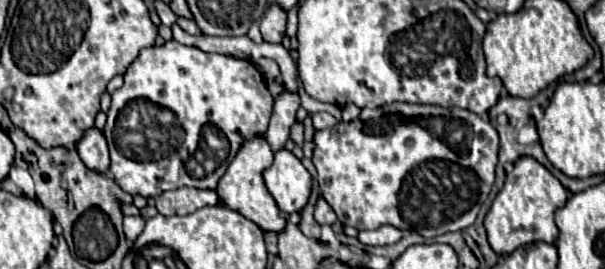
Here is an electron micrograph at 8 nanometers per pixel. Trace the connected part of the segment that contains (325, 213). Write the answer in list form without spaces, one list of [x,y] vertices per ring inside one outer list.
[[[320,197],[318,203],[316,203],[316,211],[314,211],[314,217],[320,225],[332,225],[336,221],[336,213],[332,211],[332,207],[328,207],[328,203]]]

